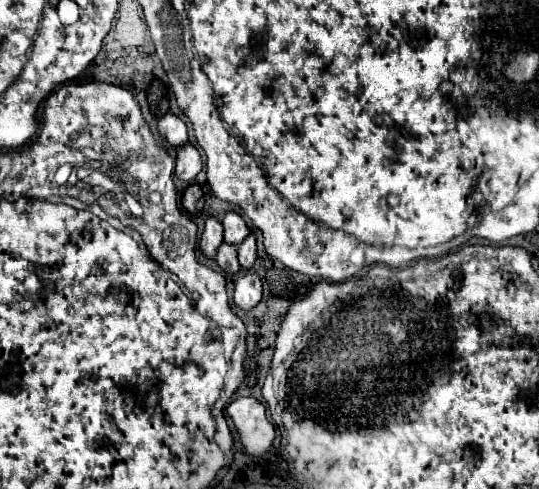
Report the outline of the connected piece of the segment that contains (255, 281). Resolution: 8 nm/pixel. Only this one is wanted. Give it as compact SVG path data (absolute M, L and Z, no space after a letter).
M242 271L234 283L234 303L242 309L252 309L262 299L262 281L254 271Z

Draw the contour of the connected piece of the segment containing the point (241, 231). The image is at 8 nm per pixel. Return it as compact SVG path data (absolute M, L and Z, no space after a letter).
M228 211L222 219L222 225L224 225L224 241L232 243L232 245L242 243L246 239L246 235L250 233L246 221L236 211Z

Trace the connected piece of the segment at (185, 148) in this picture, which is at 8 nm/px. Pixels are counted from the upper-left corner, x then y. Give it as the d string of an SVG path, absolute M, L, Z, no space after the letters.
M188 141L186 145L182 145L182 149L176 151L176 177L190 183L194 181L194 177L198 175L198 171L202 169L202 157L198 153L198 149Z

